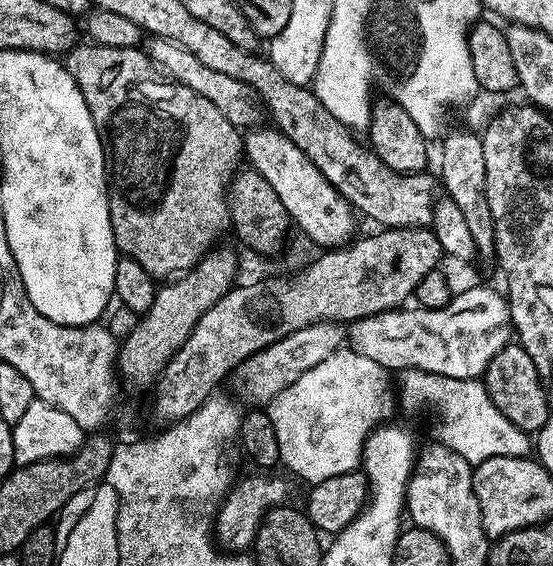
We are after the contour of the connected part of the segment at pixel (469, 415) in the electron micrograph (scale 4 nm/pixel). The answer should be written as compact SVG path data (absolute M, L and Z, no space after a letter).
M405 369L398 373L397 378L400 409L402 406L407 412L415 412L427 405L435 406L439 416L440 443L458 452L470 465L476 466L495 456L519 458L530 453L530 435L503 416L480 379L439 376L422 369Z

